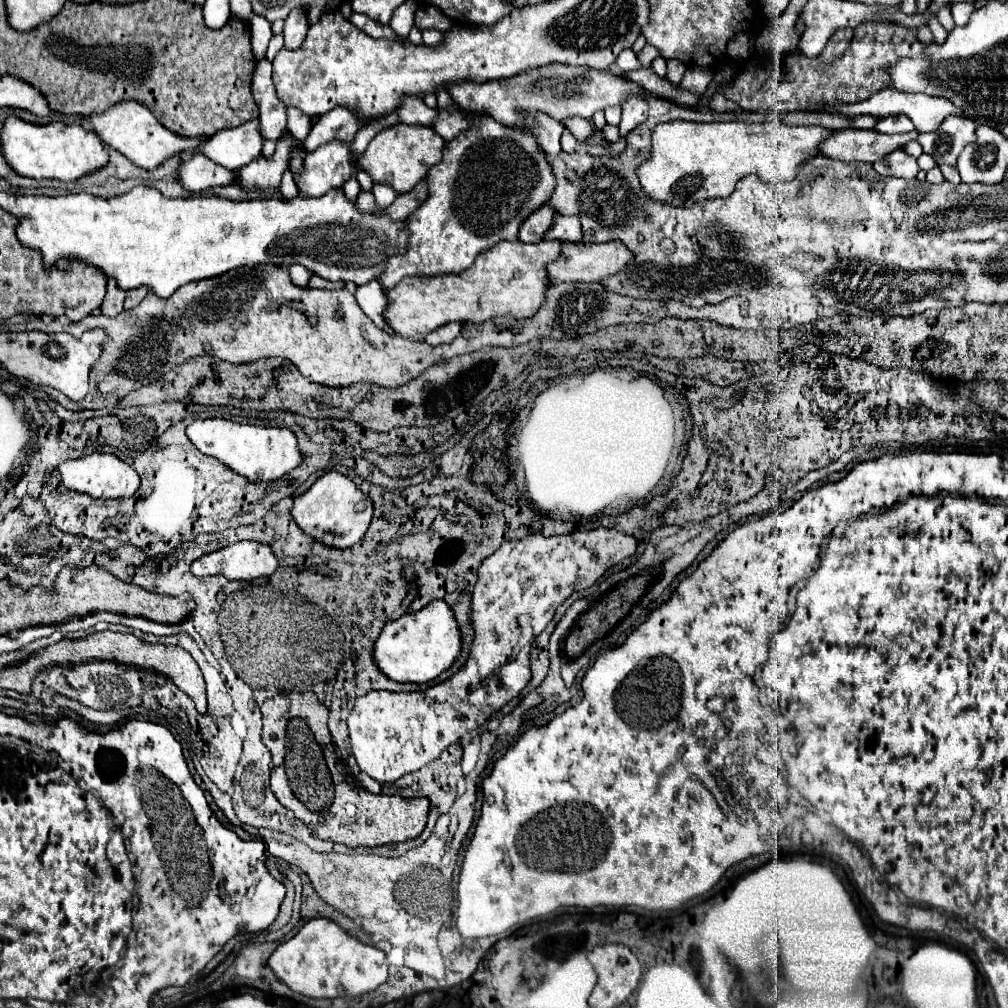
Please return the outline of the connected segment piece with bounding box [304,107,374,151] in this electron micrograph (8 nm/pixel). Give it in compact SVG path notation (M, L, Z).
M336 107L332 111L328 111L326 115L322 115L312 133L308 135L308 139L304 139L306 143L306 151L312 151L316 147L320 147L322 143L328 141L340 141L340 143L348 143L356 137L356 133L366 127L368 123L372 123L374 119L368 121L360 121L360 117L356 113L352 113L346 107Z

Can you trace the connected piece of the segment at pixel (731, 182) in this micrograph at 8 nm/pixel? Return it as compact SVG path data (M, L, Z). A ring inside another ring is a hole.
M668 121L668 123L660 123L654 133L652 133L652 157L648 161L644 161L638 167L638 179L640 185L644 189L644 193L648 193L654 201L664 201L664 203L672 203L672 205L692 205L696 201L704 201L704 199L712 199L712 197L730 197L730 193L734 191L736 183L746 177L746 175L756 175L760 181L766 183L784 183L784 181L792 181L800 167L810 159L816 157L820 151L820 145L832 135L832 129L826 129L822 125L806 125L806 127L790 127L784 125L780 121L766 121L766 123L744 123L744 121L724 121L724 123L690 123L690 121Z

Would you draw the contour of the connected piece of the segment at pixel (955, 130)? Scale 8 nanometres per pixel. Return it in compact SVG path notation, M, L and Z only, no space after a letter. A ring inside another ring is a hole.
M950 115L936 131L920 133L918 143L938 165L956 165L966 145L976 141L976 123L964 115Z

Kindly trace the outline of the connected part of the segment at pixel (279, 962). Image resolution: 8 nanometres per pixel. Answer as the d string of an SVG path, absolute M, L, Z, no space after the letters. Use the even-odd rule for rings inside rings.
M310 919L300 927L300 931L280 943L268 959L268 965L280 981L284 981L292 991L306 997L358 997L374 991L388 977L388 963L384 951L374 945L364 945L340 925L330 919Z

